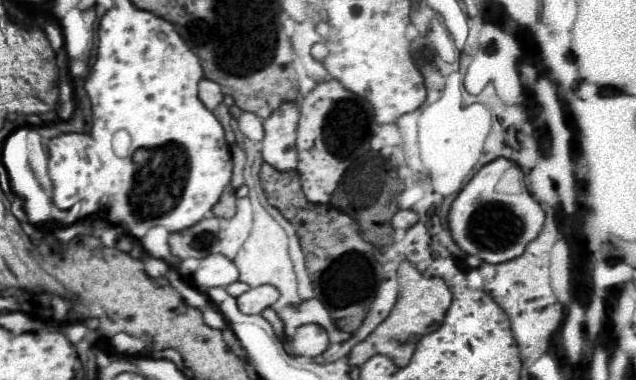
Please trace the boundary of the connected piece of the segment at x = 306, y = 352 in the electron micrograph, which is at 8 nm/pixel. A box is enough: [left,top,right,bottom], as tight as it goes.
[291,325,329,357]

